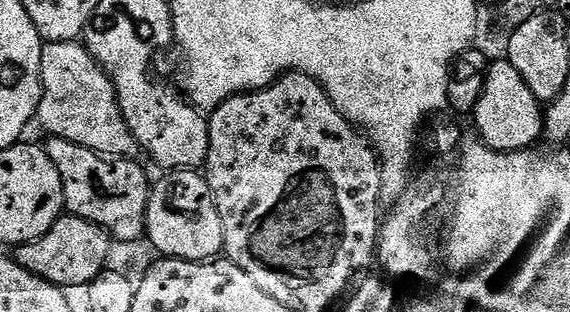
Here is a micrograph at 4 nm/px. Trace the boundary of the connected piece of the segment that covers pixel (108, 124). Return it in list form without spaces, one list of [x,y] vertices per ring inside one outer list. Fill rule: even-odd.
[[[78,39],[56,41],[55,43],[43,42],[40,73],[42,74],[42,96],[36,123],[37,126],[40,125],[47,131],[45,133],[47,136],[72,141],[84,149],[92,149],[96,154],[112,159],[129,159],[139,154],[138,142],[134,139],[132,129],[128,129],[122,116],[122,110],[118,104],[118,94],[114,92],[114,83],[104,68],[95,61],[85,42]]]

